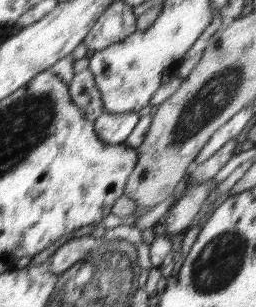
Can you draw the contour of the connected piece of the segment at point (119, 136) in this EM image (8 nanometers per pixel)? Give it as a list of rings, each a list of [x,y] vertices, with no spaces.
[[[103,112],[94,121],[94,130],[100,140],[111,145],[123,144],[139,121],[137,112],[112,114]]]

